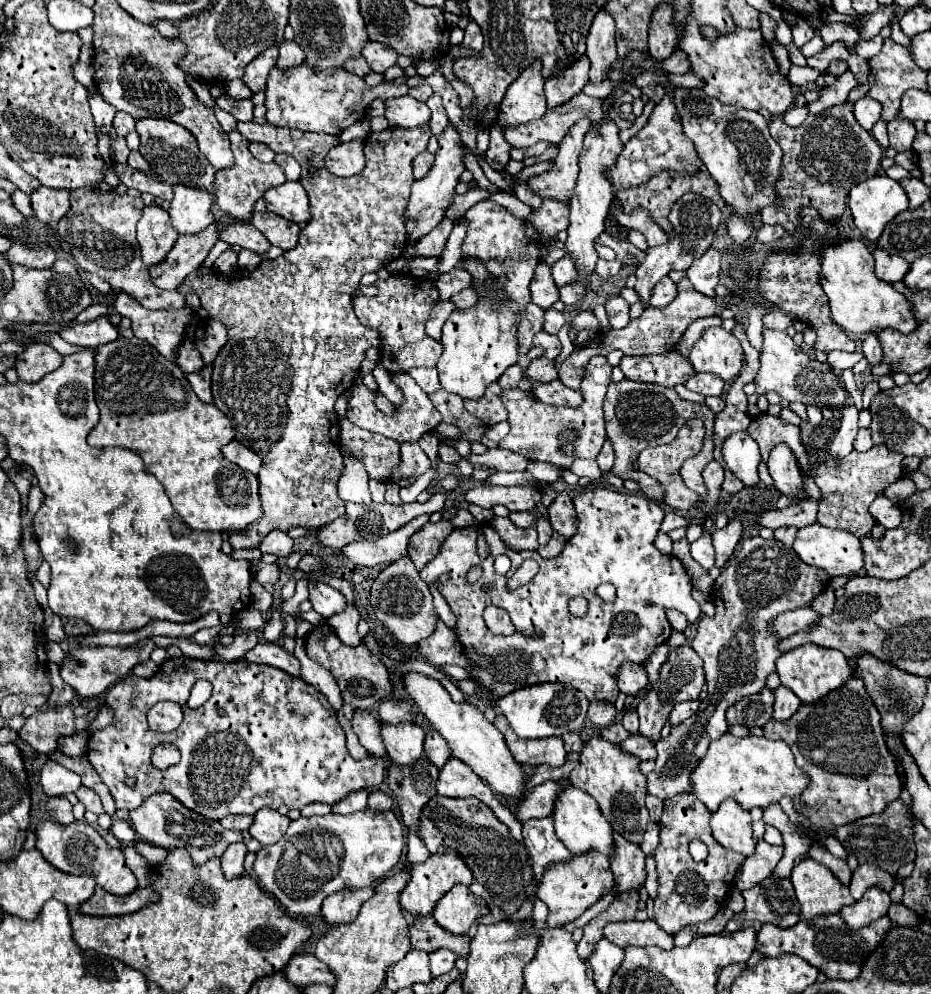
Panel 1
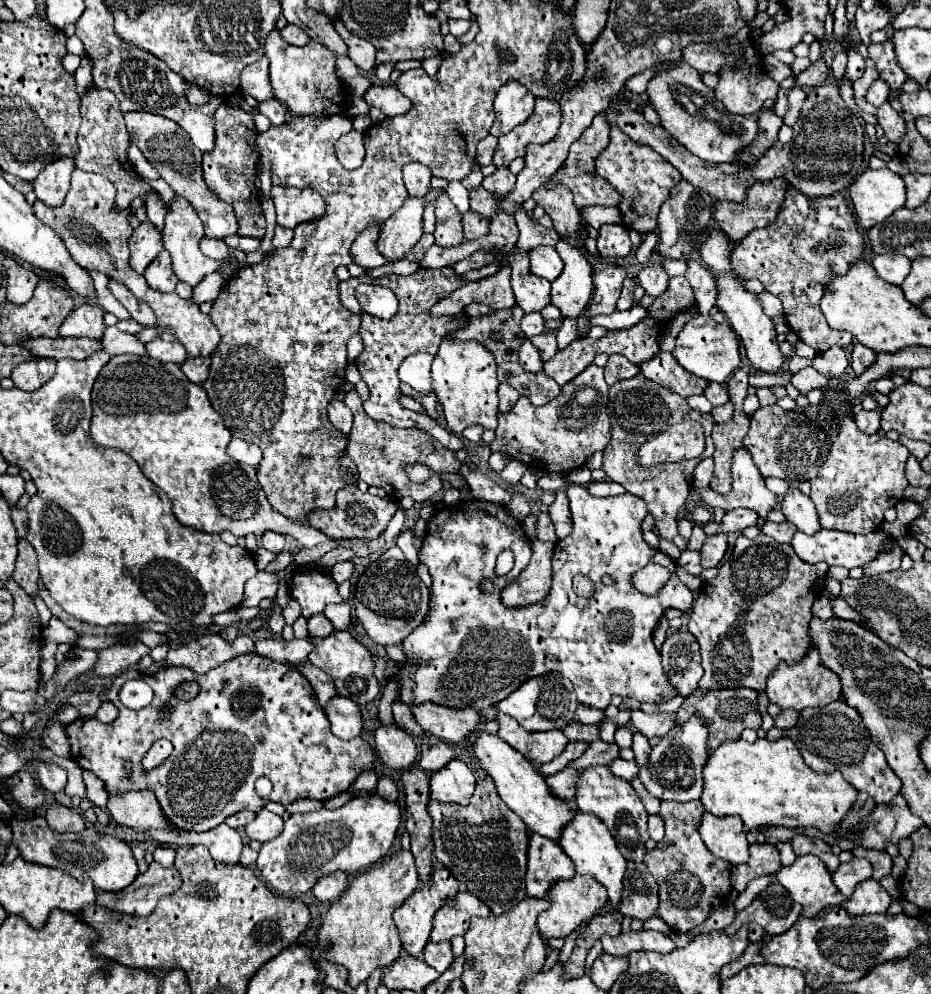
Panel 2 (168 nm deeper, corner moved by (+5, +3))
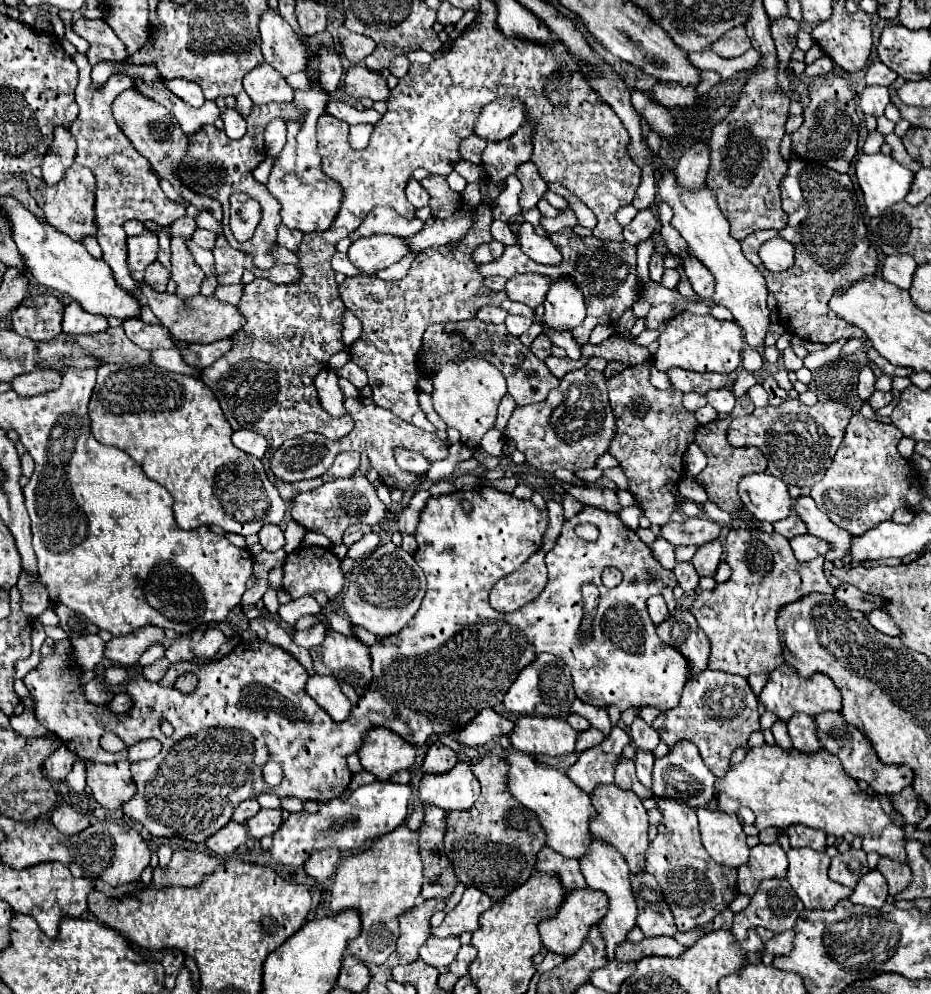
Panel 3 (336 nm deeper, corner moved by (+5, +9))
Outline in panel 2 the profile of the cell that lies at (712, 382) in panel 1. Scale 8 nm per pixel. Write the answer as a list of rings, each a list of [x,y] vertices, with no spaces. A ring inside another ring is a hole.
[[[707,383],[703,395],[705,395],[713,405],[725,405],[725,403],[729,401],[727,391],[725,391],[723,385],[719,385],[719,383]]]

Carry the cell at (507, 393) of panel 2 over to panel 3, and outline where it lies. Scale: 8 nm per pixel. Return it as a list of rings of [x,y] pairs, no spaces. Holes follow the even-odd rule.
[[[505,395],[503,401],[501,401],[501,405],[499,405],[499,415],[497,415],[497,425],[495,425],[497,431],[503,431],[507,427],[507,421],[509,421],[513,409],[515,409],[513,397],[511,395]]]

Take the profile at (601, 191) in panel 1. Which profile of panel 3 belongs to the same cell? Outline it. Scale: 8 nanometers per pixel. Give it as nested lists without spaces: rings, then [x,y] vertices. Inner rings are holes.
[[[569,279],[555,281],[555,285],[551,285],[543,307],[545,323],[551,331],[573,331],[585,317],[583,295]]]

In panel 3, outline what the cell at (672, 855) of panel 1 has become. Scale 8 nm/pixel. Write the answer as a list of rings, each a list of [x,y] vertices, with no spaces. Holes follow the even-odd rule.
[[[659,799],[655,807],[661,811],[663,819],[657,827],[657,837],[651,841],[645,855],[647,873],[651,873],[661,885],[663,897],[673,911],[677,929],[691,931],[699,925],[709,923],[739,895],[737,871],[727,869],[707,857],[707,851],[701,845],[695,809],[675,799]]]

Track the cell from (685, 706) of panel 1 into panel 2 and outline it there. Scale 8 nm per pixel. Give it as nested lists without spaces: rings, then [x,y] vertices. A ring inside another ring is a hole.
[[[633,709],[631,711],[631,723],[633,727],[643,733],[645,737],[663,737],[665,733],[669,733],[675,727],[677,721],[677,713],[643,713],[641,709]]]

